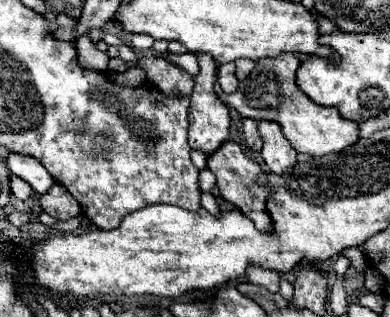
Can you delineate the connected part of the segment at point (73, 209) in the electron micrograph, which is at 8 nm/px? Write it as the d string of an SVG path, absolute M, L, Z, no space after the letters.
M54 184L46 194L40 196L40 208L56 220L70 220L82 212L78 200L62 186Z

